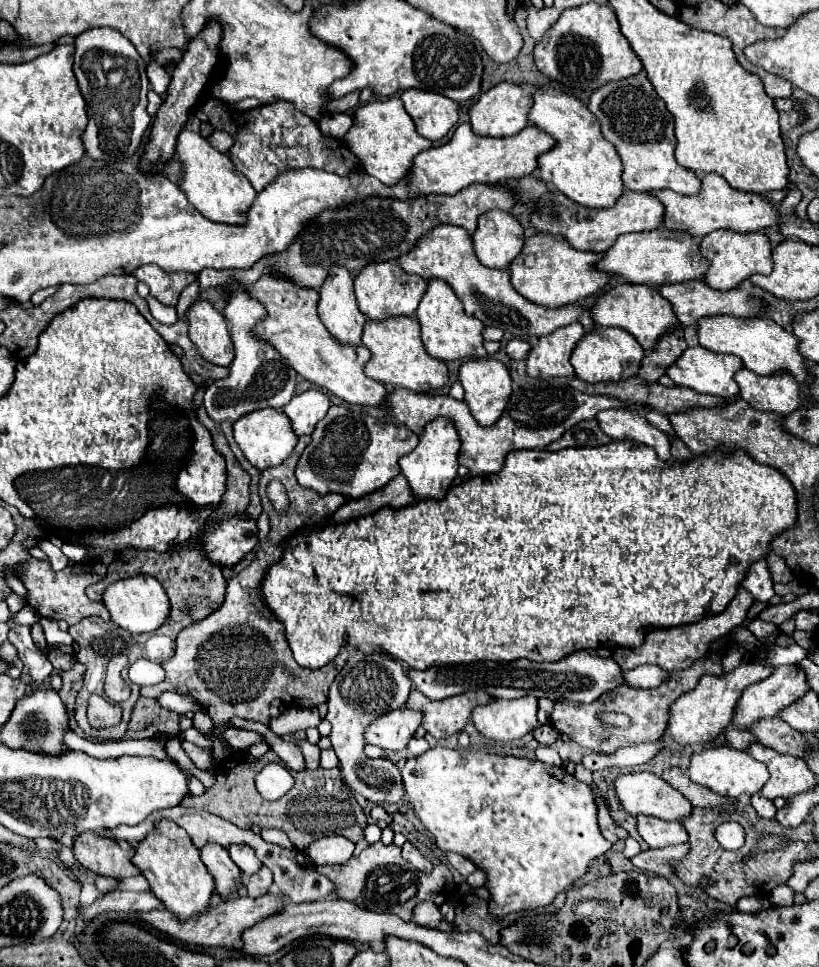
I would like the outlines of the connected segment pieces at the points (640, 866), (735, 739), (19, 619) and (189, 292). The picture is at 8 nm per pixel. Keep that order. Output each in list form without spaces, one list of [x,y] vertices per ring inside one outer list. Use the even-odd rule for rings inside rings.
[[[689,844],[667,846],[667,848],[659,848],[659,850],[645,850],[645,852],[639,852],[637,856],[633,856],[631,864],[641,872],[651,872],[651,874],[669,878],[673,874],[671,862],[681,860],[689,852],[687,848],[689,848]]]
[[[729,724],[729,726],[725,728],[725,736],[727,736],[729,746],[733,746],[735,750],[745,750],[745,752],[749,752],[749,746],[757,742],[749,732],[739,730],[739,728],[735,728],[733,724]]]
[[[25,604],[25,606],[23,606],[23,610],[21,610],[19,614],[15,614],[15,624],[31,626],[31,624],[39,622],[39,618],[41,618],[41,616],[39,616],[35,610],[31,610],[31,608],[29,608],[29,604]]]
[[[195,280],[193,284],[189,284],[183,292],[181,292],[181,298],[179,298],[179,304],[177,304],[177,314],[179,318],[185,318],[187,314],[187,308],[199,298],[199,280]]]

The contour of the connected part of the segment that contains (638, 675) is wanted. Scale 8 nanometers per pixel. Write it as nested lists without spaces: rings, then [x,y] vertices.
[[[643,664],[639,668],[633,668],[625,672],[625,684],[627,686],[659,686],[663,680],[667,680],[669,672],[663,668],[657,668],[655,664]]]

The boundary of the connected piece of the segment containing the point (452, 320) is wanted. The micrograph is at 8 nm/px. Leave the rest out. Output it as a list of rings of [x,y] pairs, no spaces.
[[[429,280],[427,292],[423,294],[419,308],[417,308],[417,320],[421,324],[421,340],[425,344],[425,350],[443,362],[449,360],[465,360],[465,358],[485,358],[487,350],[483,348],[483,324],[481,320],[467,316],[463,310],[463,304],[451,290],[451,286],[443,280]]]

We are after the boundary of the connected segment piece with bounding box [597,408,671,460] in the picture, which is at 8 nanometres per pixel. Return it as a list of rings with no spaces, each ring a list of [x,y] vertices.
[[[625,408],[603,410],[597,414],[597,422],[613,440],[635,440],[639,444],[651,446],[657,452],[659,460],[671,460],[669,436],[651,426],[639,412]]]

